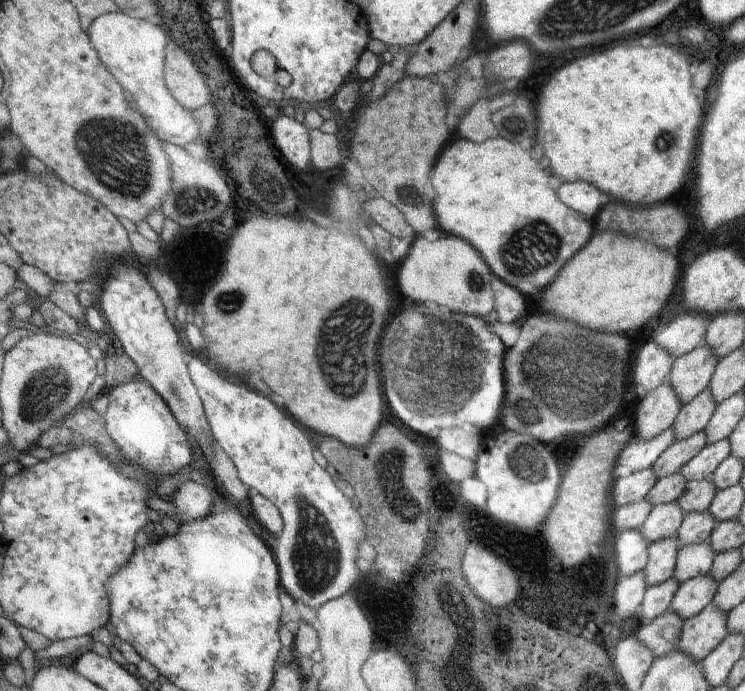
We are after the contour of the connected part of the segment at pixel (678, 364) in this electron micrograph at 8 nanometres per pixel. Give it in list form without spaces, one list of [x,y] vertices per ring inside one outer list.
[[[704,342],[694,350],[675,358],[667,381],[682,404],[694,400],[709,386],[719,358]]]

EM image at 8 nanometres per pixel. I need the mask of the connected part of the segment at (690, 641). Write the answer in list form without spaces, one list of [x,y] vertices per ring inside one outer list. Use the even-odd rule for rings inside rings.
[[[712,601],[698,616],[683,621],[678,651],[701,663],[728,634],[727,614]]]

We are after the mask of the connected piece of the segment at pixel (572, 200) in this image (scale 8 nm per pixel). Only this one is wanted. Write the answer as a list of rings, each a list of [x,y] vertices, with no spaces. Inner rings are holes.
[[[564,182],[558,188],[558,194],[562,194],[562,202],[566,206],[589,220],[612,200],[608,194],[602,194],[596,186],[590,186],[588,182]]]

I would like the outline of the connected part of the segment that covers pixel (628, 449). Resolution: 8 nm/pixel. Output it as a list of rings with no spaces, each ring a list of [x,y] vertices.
[[[670,427],[652,440],[630,442],[619,454],[617,466],[626,466],[632,472],[646,470],[660,458],[666,448],[672,446],[674,441],[676,441],[676,434],[674,434],[674,427]]]

